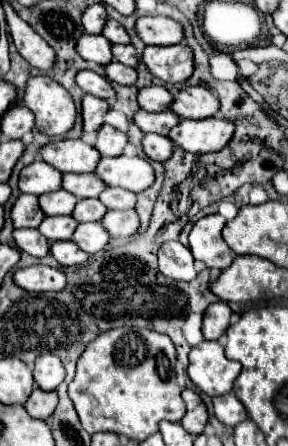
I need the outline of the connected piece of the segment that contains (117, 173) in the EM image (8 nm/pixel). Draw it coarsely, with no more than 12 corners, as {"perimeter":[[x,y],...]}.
{"perimeter":[[138,155],[100,159],[94,169],[110,187],[140,193],[154,183]]}

